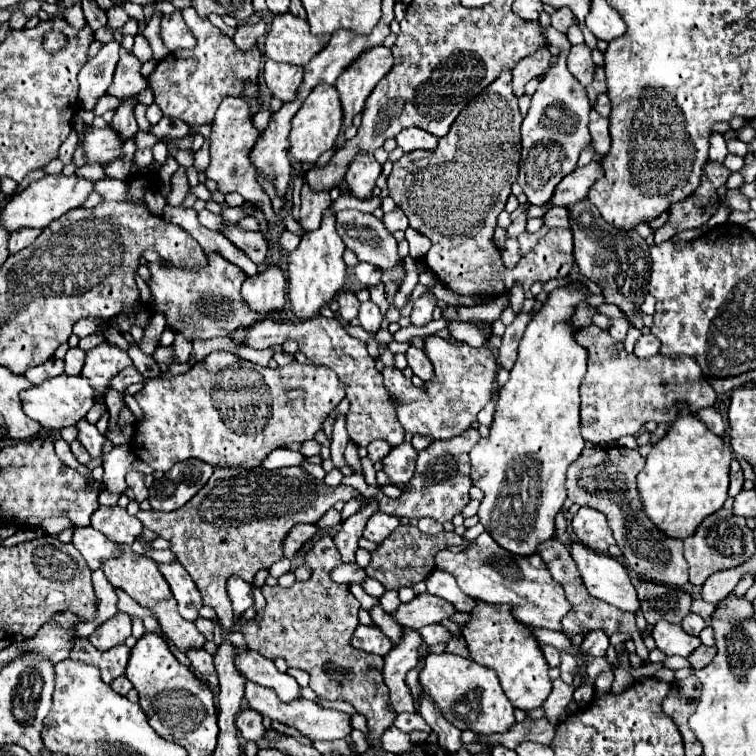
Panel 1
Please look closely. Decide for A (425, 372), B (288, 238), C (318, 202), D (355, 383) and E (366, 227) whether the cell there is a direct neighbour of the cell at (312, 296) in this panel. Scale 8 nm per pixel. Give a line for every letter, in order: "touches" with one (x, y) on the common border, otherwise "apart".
A: apart
B: touches (297, 246)
C: touches (320, 222)
D: touches (306, 320)
E: touches (338, 233)

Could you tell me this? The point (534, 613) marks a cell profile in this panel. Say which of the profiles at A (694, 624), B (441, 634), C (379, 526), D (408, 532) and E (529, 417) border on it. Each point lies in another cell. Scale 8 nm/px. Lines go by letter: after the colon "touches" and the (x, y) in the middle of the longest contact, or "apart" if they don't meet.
A: apart
B: apart
C: apart
D: touches (435, 554)
E: touches (505, 548)

